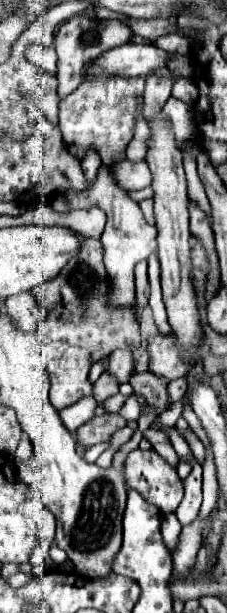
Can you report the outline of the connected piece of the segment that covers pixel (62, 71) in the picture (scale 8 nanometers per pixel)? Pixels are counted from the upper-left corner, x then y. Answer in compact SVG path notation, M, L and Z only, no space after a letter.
M74 16L66 20L54 38L54 48L58 52L58 98L64 100L82 84L82 70L86 68L86 62L90 62L90 58L96 58L96 54L130 42L132 36L132 28L120 20L98 20L88 16Z

